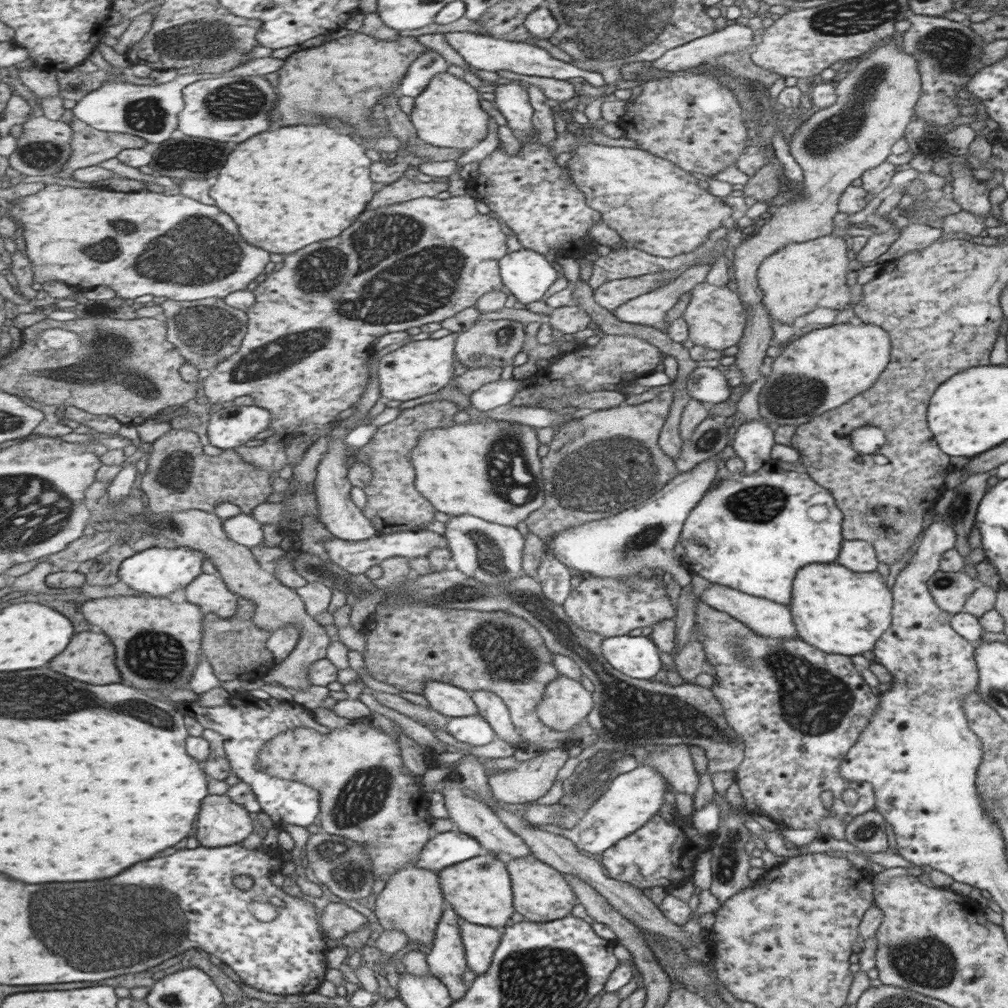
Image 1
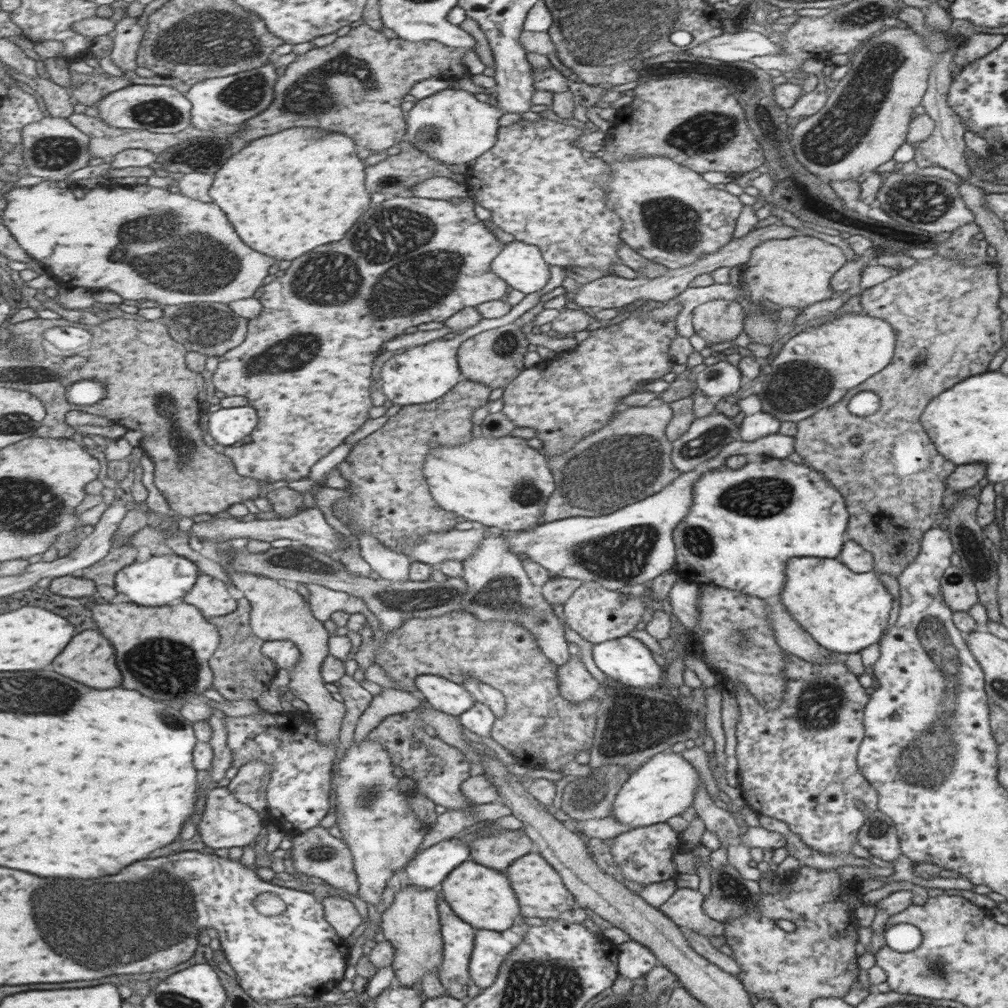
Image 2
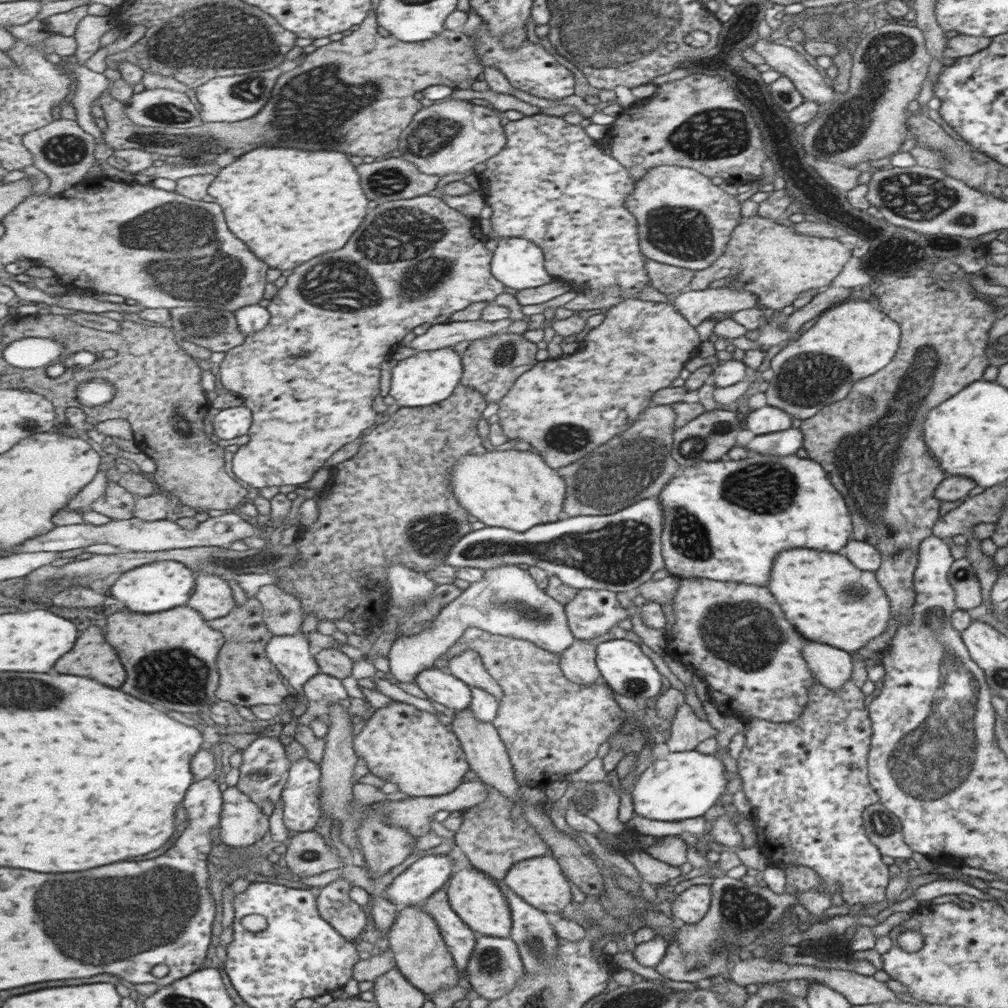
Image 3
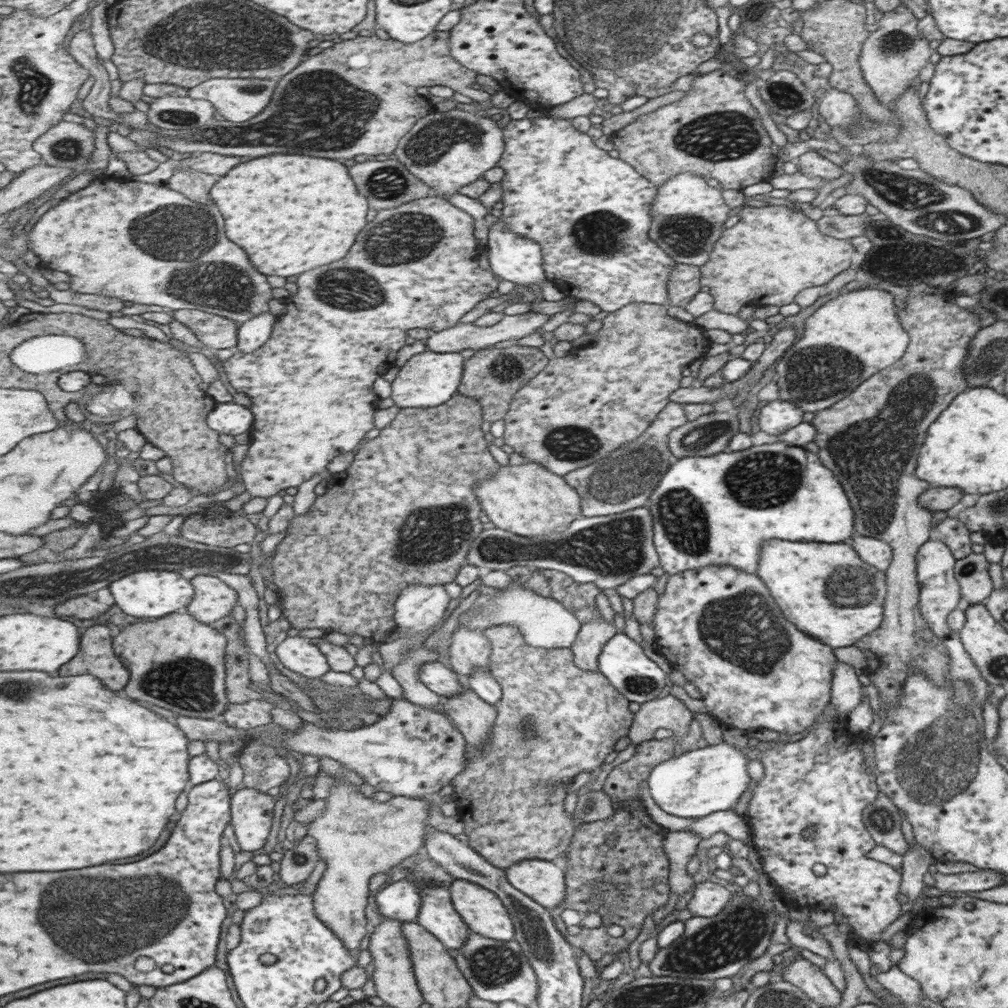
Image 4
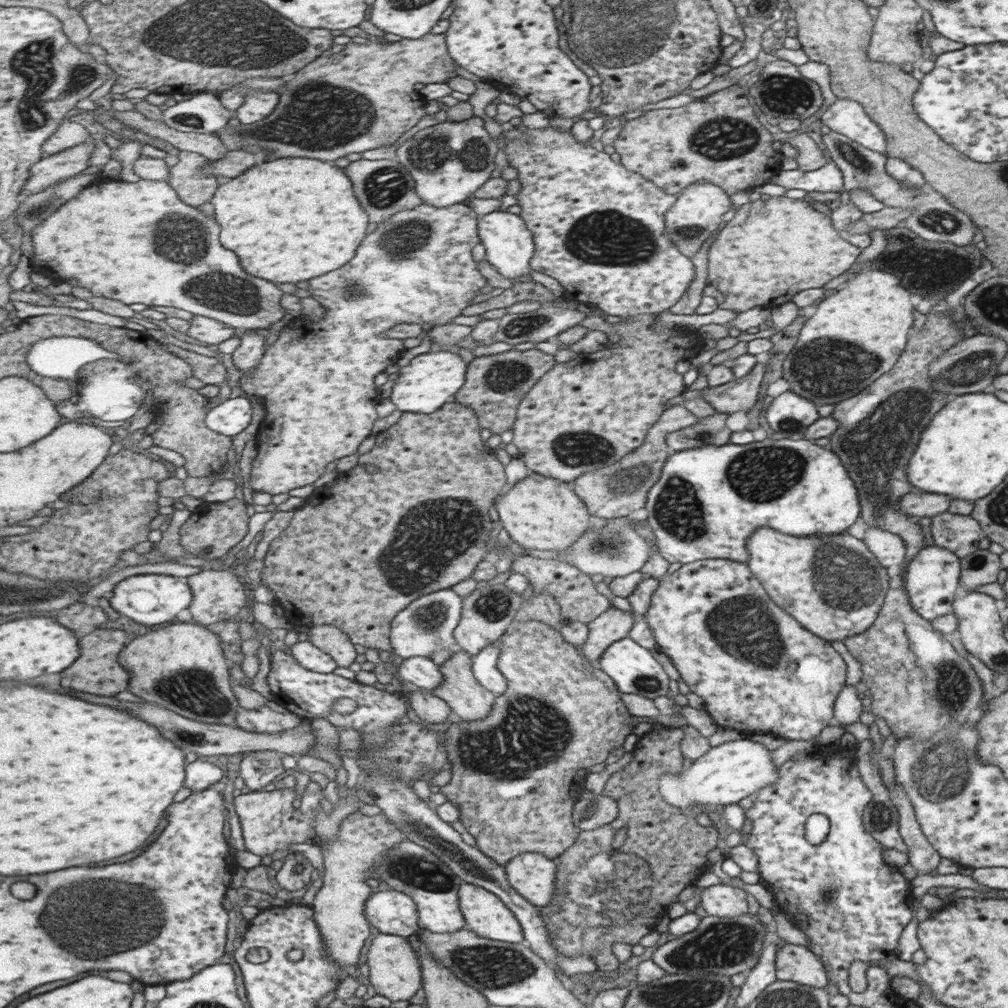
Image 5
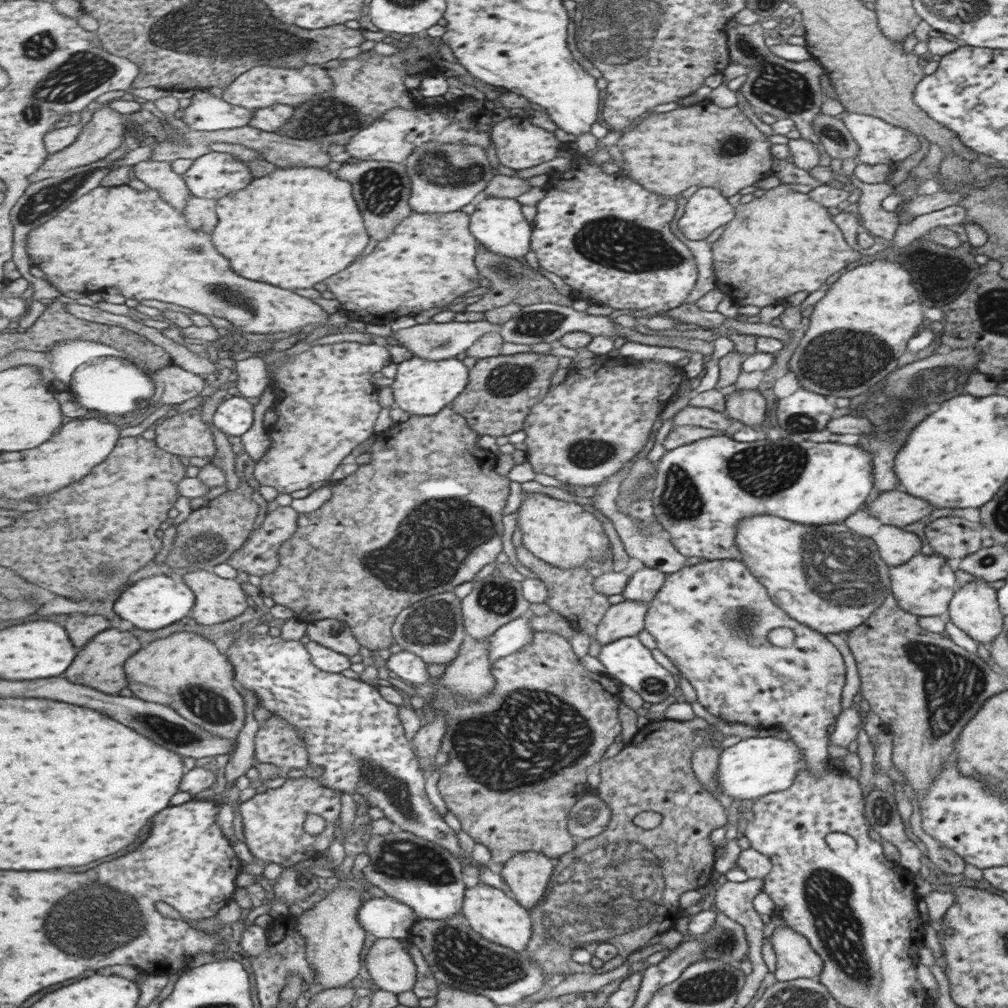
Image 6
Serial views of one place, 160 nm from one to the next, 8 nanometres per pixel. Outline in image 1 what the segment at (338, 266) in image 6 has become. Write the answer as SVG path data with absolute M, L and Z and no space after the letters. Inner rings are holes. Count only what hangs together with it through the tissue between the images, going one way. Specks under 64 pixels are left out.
M326 123L286 126L277 127L281 130L269 129L265 134L256 134L243 142L229 156L211 190L216 205L237 218L245 240L275 254L293 254L313 242L339 236L367 210L367 204L376 194L371 178L373 160L365 154L366 145L357 137Z

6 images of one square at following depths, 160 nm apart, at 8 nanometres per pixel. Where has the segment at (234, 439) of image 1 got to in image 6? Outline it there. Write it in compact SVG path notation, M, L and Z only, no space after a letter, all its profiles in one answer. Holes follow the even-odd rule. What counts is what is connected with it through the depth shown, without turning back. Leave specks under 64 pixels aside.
M246 397L222 401L212 415L212 425L226 436L243 437L254 424L255 407Z

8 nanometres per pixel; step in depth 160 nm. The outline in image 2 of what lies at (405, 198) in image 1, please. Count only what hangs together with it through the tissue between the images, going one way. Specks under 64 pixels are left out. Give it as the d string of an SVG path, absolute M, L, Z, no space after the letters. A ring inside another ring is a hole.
M433 177L425 182L417 183L409 195L417 198L452 201L469 198L471 188L468 184L458 184L455 180L446 177Z

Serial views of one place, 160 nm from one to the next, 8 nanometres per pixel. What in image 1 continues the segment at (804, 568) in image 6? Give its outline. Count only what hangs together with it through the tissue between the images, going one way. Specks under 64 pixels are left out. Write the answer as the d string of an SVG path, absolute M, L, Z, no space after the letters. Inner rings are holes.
M839 562L805 566L805 570L797 574L797 582L792 582L793 606L788 606L796 636L811 646L817 646L819 650L825 650L827 654L850 657L873 650L876 641L892 626L893 586L889 586L885 580L877 571L858 573L841 566Z

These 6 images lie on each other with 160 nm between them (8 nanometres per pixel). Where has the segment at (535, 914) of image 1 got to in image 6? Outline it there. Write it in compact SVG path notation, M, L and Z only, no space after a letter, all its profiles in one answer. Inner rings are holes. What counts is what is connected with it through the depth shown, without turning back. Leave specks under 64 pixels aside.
M525 851L509 857L503 863L500 875L511 891L511 897L528 909L543 896L551 872L553 862L548 855Z

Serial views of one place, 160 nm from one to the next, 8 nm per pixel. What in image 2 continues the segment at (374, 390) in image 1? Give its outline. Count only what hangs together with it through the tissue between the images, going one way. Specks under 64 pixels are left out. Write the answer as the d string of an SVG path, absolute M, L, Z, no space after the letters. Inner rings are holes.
M371 533L357 535L361 556L379 576L389 580L411 578L411 556L392 551Z

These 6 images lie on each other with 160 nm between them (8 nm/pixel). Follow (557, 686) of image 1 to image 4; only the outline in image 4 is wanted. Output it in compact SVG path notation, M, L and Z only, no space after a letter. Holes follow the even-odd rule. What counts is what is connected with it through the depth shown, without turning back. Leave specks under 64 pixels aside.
M602 617L580 625L575 640L570 646L573 662L576 663L577 668L585 672L597 672L599 662L597 656L600 656L603 646L615 634L613 623L606 622Z

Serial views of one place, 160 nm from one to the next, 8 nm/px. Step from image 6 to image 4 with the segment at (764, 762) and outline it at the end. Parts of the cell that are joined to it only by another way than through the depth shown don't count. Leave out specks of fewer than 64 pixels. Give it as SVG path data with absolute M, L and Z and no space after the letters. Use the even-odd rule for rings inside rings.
M722 741L703 748L681 752L660 762L648 776L647 788L659 808L679 818L701 818L711 812L727 810L749 784L745 772L747 757L740 748Z

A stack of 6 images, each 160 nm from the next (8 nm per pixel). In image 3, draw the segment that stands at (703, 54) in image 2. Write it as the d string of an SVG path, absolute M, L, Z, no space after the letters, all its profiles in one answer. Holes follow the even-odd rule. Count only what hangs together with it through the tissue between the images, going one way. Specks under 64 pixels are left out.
M767 39L755 40L753 46L750 46L754 52L757 52L765 60L766 65L773 68L781 75L792 81L793 86L802 94L804 100L812 100L819 105L831 102L837 94L830 85L830 82L817 72L817 68L811 66L803 56L797 54L791 47L785 47L782 42L767 42Z

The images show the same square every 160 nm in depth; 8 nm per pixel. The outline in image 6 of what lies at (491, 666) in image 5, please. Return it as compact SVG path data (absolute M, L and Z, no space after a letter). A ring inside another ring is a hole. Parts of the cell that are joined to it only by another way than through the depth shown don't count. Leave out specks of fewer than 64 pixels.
M527 614L501 625L489 637L490 664L496 659L519 650L531 642L534 630L528 625Z

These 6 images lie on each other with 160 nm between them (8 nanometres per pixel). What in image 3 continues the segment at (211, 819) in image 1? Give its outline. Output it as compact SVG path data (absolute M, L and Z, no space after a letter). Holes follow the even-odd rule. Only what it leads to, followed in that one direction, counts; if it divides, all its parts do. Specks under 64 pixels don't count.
M236 786L225 787L223 794L221 842L235 849L257 845L271 830L269 816L261 810L261 804Z

